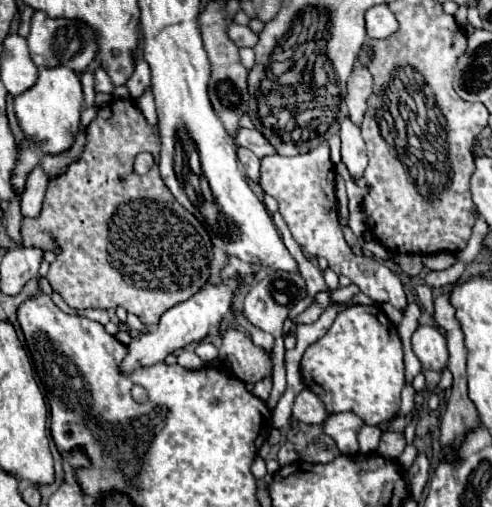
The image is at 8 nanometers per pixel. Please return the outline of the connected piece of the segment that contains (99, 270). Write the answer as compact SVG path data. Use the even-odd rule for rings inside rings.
M113 99L109 105L103 105L97 119L87 127L87 145L85 145L85 151L81 155L81 159L77 163L73 163L65 175L61 175L59 179L51 181L49 183L49 189L47 189L47 197L43 201L43 209L41 209L41 215L37 219L23 219L21 221L21 241L23 245L33 245L33 247L45 247L45 251L51 251L53 249L53 241L61 247L61 253L57 255L57 261L51 265L49 273L47 273L47 281L51 283L51 287L65 299L65 303L77 311L83 311L83 309L89 309L89 307L95 307L95 309L117 309L117 307L125 307L129 313L135 313L145 325L157 325L159 323L159 317L175 307L177 303L193 297L209 279L209 273L211 273L211 259L213 259L213 251L211 251L211 239L207 235L207 231L203 229L203 225L189 213L185 211L185 207L181 207L173 195L169 195L169 189L165 187L165 183L161 183L161 177L159 177L159 147L161 147L161 141L159 141L159 135L157 131L145 121L145 117L141 115L141 111L127 99ZM137 153L151 153L155 157L155 165L151 167L151 171L147 175L135 175L133 173L133 161L137 157Z

